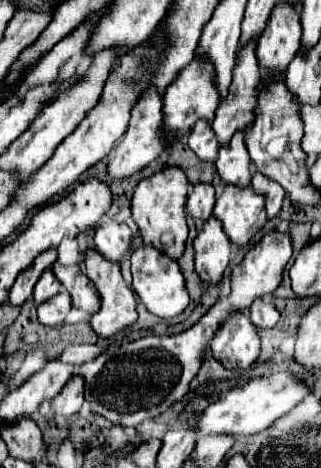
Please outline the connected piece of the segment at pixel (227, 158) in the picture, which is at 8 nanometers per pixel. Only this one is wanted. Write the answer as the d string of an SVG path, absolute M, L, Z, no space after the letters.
M241 132L231 138L229 146L221 146L215 166L225 184L237 184L237 186L251 184L251 158L247 154Z

